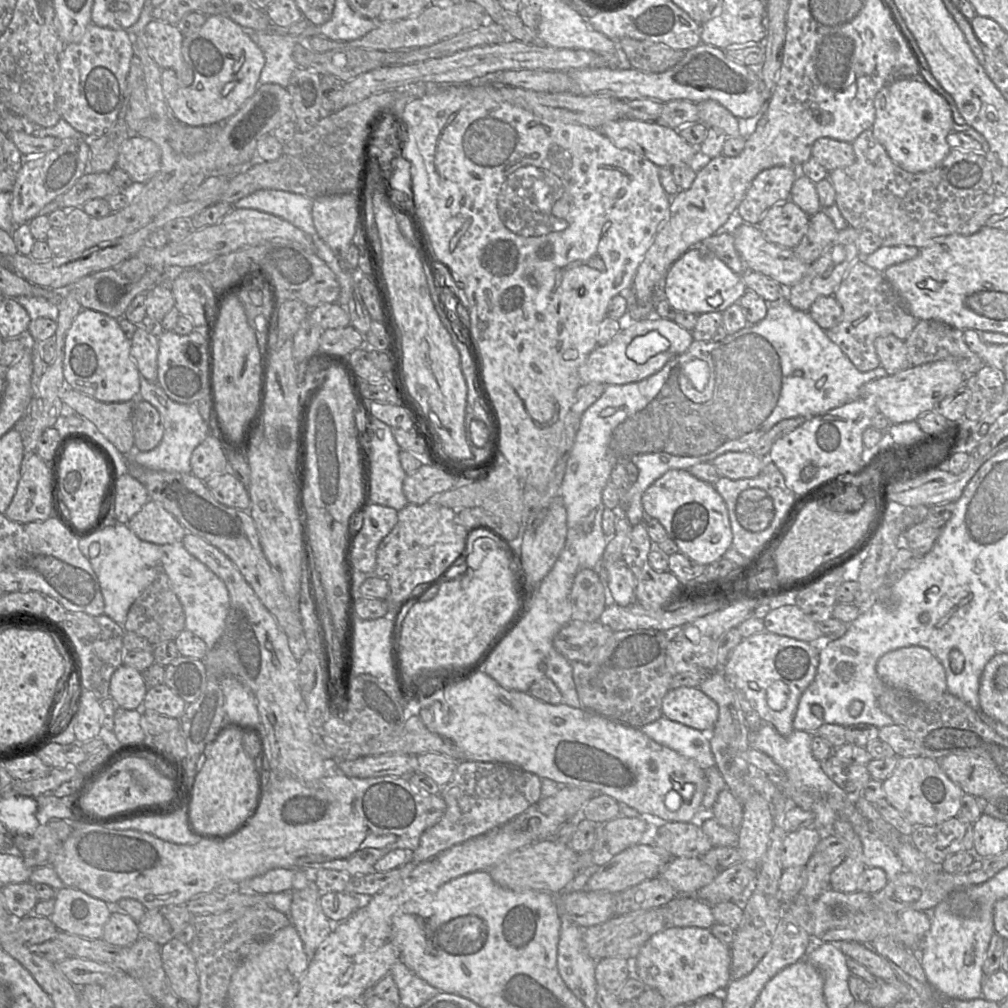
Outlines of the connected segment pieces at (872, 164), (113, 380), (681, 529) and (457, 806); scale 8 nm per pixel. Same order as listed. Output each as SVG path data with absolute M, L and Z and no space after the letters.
M872 130L863 131L853 142L853 150L855 153L855 161L852 165L842 167L829 172L828 177L833 184L836 192L835 202L841 214L848 222L849 226L854 227L858 231L869 230L876 234L885 246L907 245L923 248L930 244L934 239L950 234L972 235L984 226L985 207L993 202L996 196L996 190L993 186L992 168L993 161L989 156L977 154L973 151L966 151L957 148L951 148L945 159L935 169L926 172L911 173L899 165L897 165L889 157L884 147L874 138Z
M82 309L74 319L65 340L63 376L67 387L101 402L127 402L140 399L141 374L131 357L131 341L126 338L119 320L97 311Z
M688 470L667 471L644 492L642 505L646 518L657 519L666 529L668 538L677 544L679 552L699 564L709 565L719 560L732 547L733 533L726 503L714 485L699 480Z
M462 760L452 779L441 787L439 795L446 803L445 812L435 825L422 833L419 846L409 852L409 860L415 863L488 833L525 812L542 798L541 778L508 765Z

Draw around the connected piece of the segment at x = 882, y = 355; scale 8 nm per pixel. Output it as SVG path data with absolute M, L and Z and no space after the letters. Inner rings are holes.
M893 334L879 336L875 340L876 353L888 375L894 375L911 366L905 340Z

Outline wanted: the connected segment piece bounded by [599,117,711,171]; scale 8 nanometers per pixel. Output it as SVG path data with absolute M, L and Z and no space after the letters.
M630 117L605 123L600 132L608 137L620 149L627 149L641 155L658 167L672 168L678 164L687 164L698 171L711 160L699 151L699 146L688 144L679 134L679 129L664 127L657 122L640 121Z

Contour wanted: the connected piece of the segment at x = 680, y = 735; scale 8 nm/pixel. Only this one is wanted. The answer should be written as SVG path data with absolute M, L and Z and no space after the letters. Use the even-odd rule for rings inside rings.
M665 716L639 728L656 743L694 760L703 770L715 766L709 734Z

